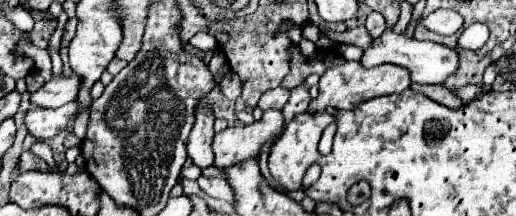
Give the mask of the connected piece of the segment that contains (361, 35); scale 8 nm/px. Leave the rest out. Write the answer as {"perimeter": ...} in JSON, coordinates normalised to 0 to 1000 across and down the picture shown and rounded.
{"perimeter":[[[703,116],[700,125],[688,125],[688,134],[672,134],[665,153],[638,144],[638,134],[626,134],[622,153],[634,162],[638,181],[645,181],[649,199],[676,199],[676,208],[692,208],[700,227],[711,227],[723,199],[723,181],[715,171],[715,144]]]}

